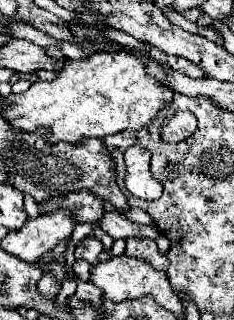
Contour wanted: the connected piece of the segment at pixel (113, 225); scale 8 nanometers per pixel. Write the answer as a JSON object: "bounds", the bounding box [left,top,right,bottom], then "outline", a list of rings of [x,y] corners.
{"bounds":[100,211,158,239],"outline":[[[112,211],[112,213],[106,213],[102,219],[100,219],[100,227],[112,237],[112,239],[128,239],[128,237],[148,237],[148,239],[158,239],[158,231],[148,227],[148,225],[138,225],[138,223],[132,223],[128,221],[126,217],[122,217],[118,211]]]}

